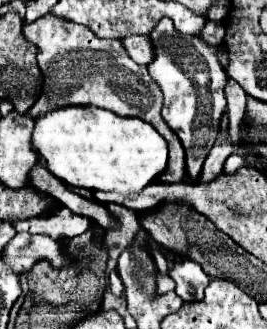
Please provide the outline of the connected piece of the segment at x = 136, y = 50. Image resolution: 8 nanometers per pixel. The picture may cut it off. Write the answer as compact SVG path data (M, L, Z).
M129 36L123 40L123 46L137 64L145 66L153 58L153 48L149 44L149 36Z

